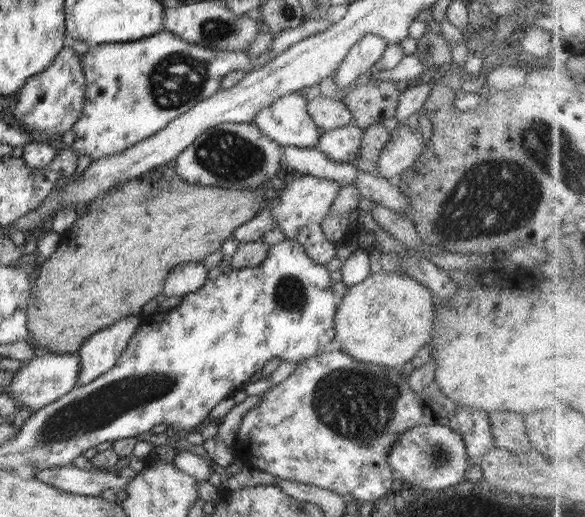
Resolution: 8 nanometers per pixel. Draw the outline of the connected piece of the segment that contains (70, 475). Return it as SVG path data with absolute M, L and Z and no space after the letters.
M134 455L129 456L129 465L122 469L84 470L73 465L48 468L34 473L34 478L67 491L74 495L94 495L98 497L104 489L122 491L142 469L145 461Z

